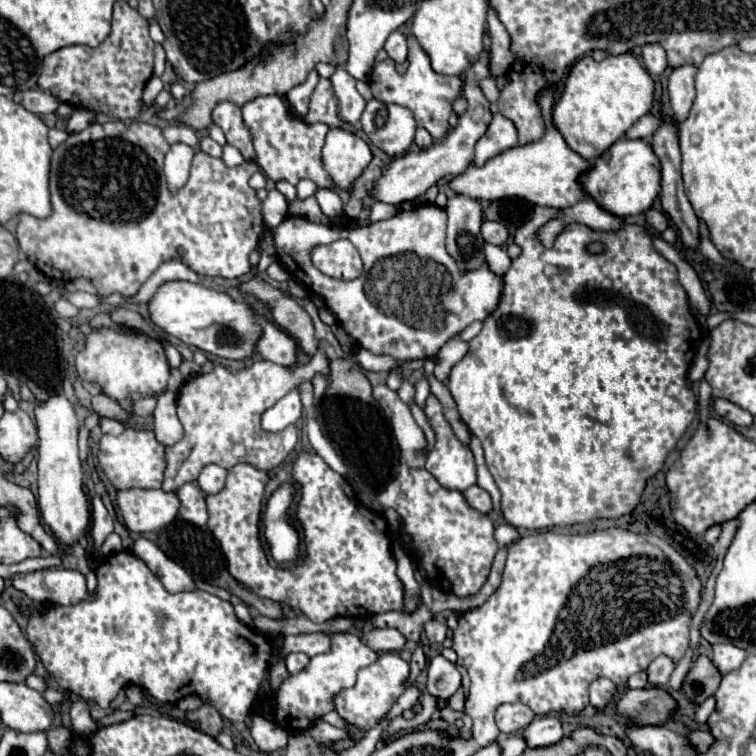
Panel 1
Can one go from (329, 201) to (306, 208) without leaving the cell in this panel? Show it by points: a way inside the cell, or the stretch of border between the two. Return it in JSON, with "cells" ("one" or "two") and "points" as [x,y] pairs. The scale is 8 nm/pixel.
{"cells":"two","points":[[314,195],[317,198],[318,204],[320,205],[320,210],[322,211],[322,214],[325,214],[328,218],[331,218],[335,221]]}

